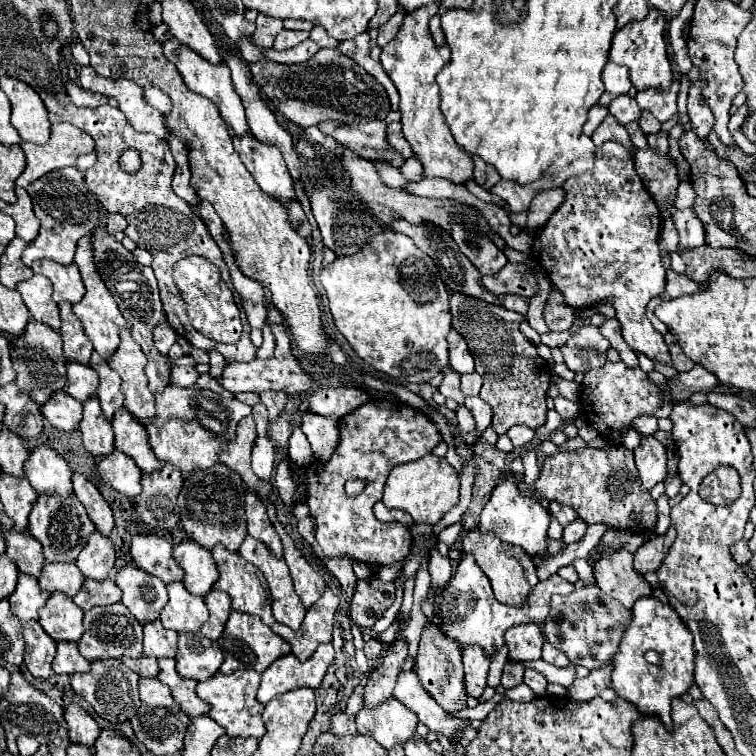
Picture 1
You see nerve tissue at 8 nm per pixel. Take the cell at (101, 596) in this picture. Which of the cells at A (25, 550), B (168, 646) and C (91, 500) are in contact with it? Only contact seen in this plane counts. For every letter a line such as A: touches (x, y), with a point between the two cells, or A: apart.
A: apart
B: apart
C: apart

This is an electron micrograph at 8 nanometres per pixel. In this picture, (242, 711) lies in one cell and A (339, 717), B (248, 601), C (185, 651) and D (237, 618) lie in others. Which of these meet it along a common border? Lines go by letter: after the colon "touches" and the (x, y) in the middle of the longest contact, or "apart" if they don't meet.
A: apart
B: apart
C: touches (209, 677)
D: touches (239, 669)

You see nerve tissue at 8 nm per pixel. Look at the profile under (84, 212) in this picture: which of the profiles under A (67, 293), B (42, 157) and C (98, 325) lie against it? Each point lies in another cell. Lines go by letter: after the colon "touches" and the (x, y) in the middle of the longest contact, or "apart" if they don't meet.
A: touches (51, 259)
B: touches (49, 171)
C: touches (76, 245)

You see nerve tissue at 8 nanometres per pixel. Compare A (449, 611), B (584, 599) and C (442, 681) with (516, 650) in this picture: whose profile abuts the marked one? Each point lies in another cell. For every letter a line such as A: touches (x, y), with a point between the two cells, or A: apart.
A: touches (517, 625)
B: touches (543, 633)
C: apart

